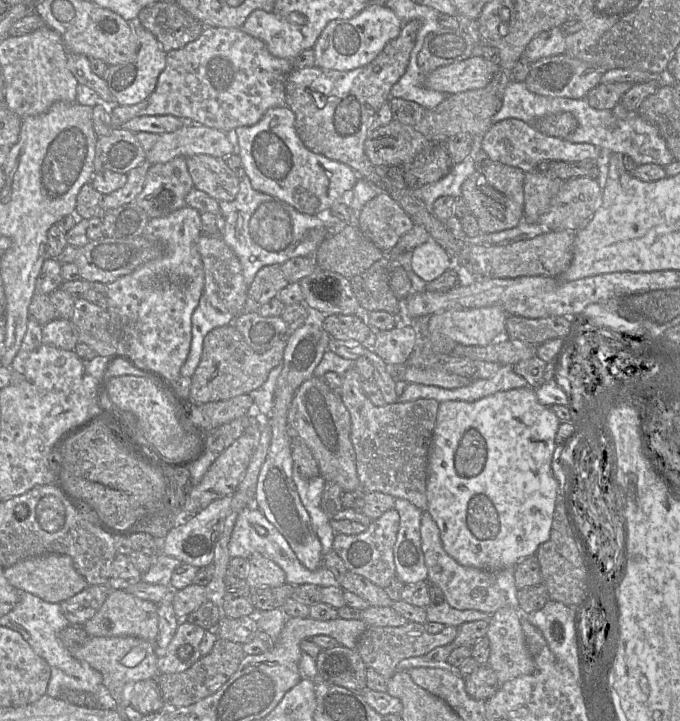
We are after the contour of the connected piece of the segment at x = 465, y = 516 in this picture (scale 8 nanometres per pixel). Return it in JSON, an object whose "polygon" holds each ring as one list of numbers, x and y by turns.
{"polygon":[[526,386,500,391,474,402,440,402,436,424,430,444,427,464,427,510,436,522,445,551,458,563,484,570,514,568,522,559,536,554,538,547,550,538,557,503,558,482,551,463,556,447,555,437,561,421,549,406,542,405,535,389]]}

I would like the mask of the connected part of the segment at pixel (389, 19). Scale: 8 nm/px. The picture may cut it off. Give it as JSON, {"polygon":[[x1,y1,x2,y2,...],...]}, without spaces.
{"polygon":[[369,3,355,16,330,21,313,46,315,66,323,69,349,71,370,63,402,28,398,16,385,4]]}

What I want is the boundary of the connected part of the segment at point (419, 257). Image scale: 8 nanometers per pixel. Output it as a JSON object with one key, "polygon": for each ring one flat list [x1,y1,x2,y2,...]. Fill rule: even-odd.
{"polygon":[[431,238,411,252,412,270,427,283,452,268,448,253]]}

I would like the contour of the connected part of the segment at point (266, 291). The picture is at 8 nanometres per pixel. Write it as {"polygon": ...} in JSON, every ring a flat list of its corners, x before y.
{"polygon":[[281,265,261,268,249,286,242,313,258,312,259,308,289,284,282,272]]}

